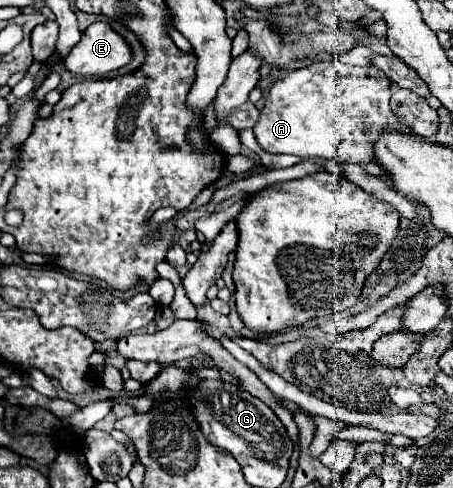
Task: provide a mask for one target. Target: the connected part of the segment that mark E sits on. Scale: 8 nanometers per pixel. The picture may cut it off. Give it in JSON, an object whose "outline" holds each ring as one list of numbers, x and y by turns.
{"outline":[[93,22,63,60,65,68,81,76,97,76,119,70,131,62,131,48,125,38,105,22]]}

